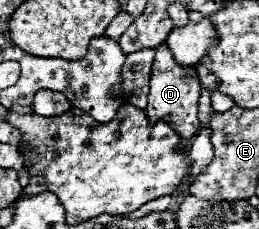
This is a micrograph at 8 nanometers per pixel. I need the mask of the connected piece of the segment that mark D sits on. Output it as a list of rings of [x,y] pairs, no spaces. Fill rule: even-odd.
[[[164,43],[158,45],[156,59],[152,65],[148,107],[144,113],[148,115],[148,121],[152,121],[152,125],[156,121],[166,121],[168,125],[172,125],[172,129],[176,129],[176,133],[180,135],[180,149],[186,149],[188,141],[192,141],[192,137],[200,131],[200,121],[196,117],[198,97],[200,97],[200,83],[198,83],[196,69],[194,67],[180,67],[174,61],[170,49]]]

